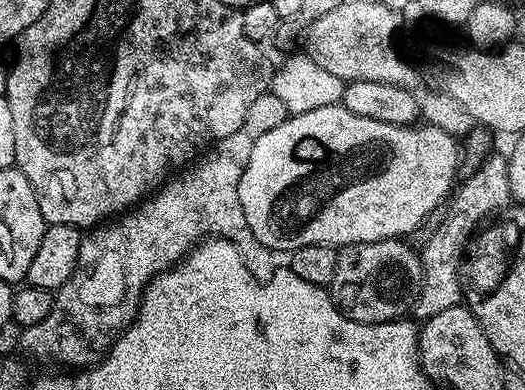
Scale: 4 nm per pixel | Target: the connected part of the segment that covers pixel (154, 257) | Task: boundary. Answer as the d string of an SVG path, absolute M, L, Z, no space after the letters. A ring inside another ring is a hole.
M272 93L256 97L248 117L232 137L224 137L205 152L193 165L187 166L181 173L162 184L157 191L142 200L133 209L121 217L98 225L89 233L83 234L80 253L76 261L76 270L64 286L59 287L52 305L52 313L40 321L40 325L21 328L18 346L24 352L31 351L42 363L59 363L62 369L85 369L94 366L106 356L119 335L130 326L138 316L138 306L150 280L160 271L169 271L177 266L199 243L211 238L229 239L238 247L243 259L249 264L250 271L261 282L268 282L280 268L279 252L265 247L248 229L248 217L240 209L240 177L248 169L248 157L252 157L252 148L268 129L276 129L288 117L284 101Z

